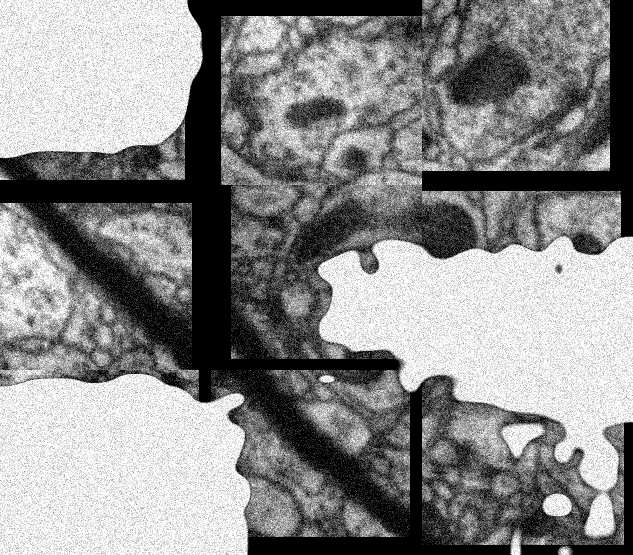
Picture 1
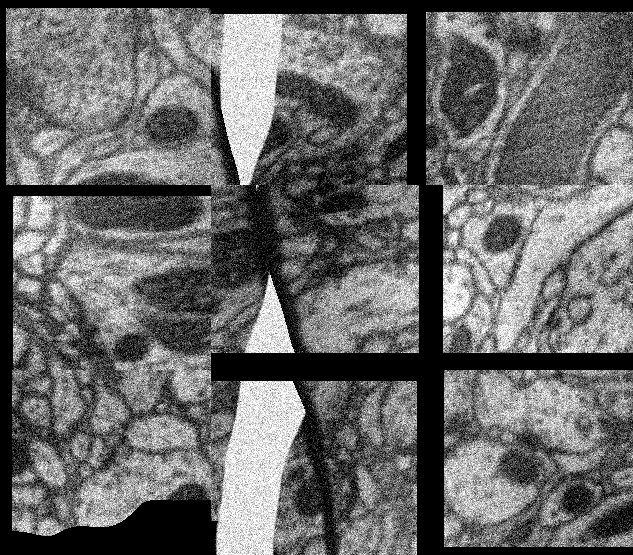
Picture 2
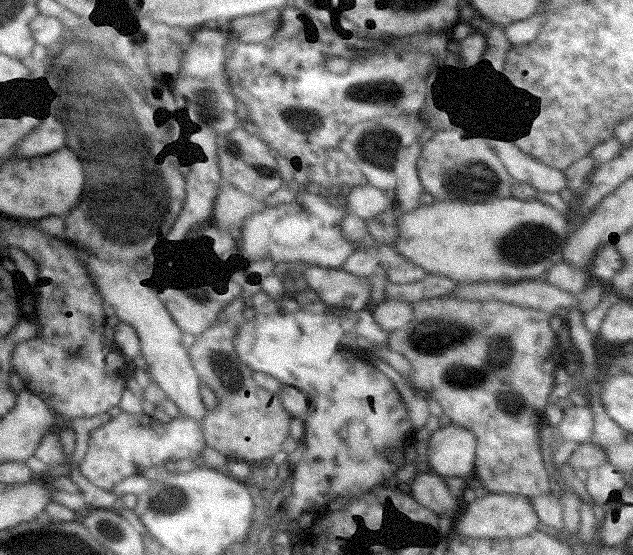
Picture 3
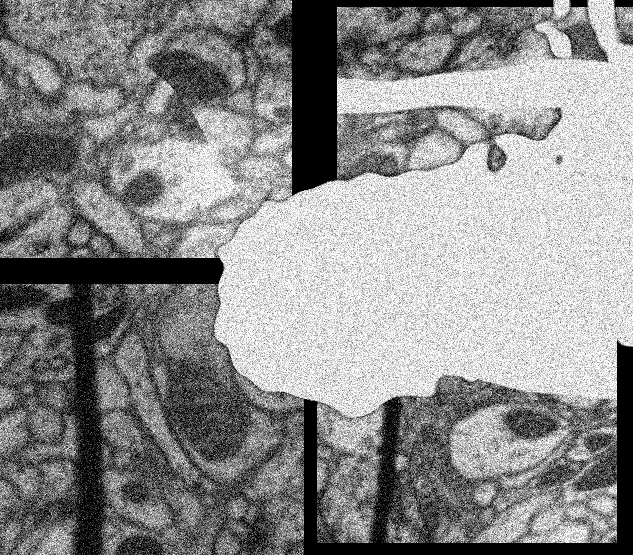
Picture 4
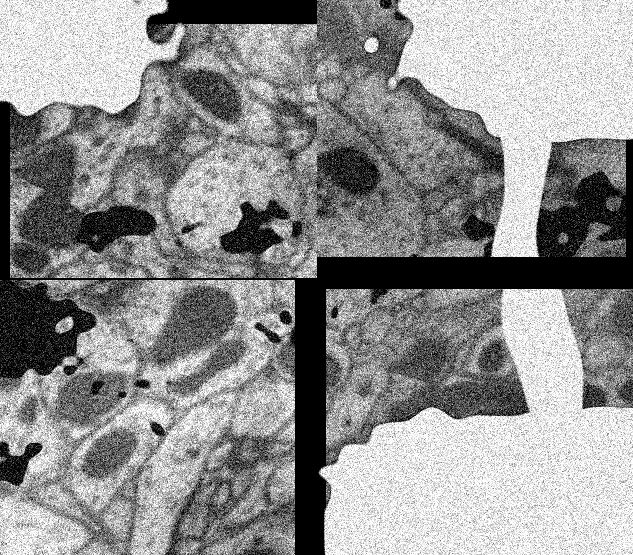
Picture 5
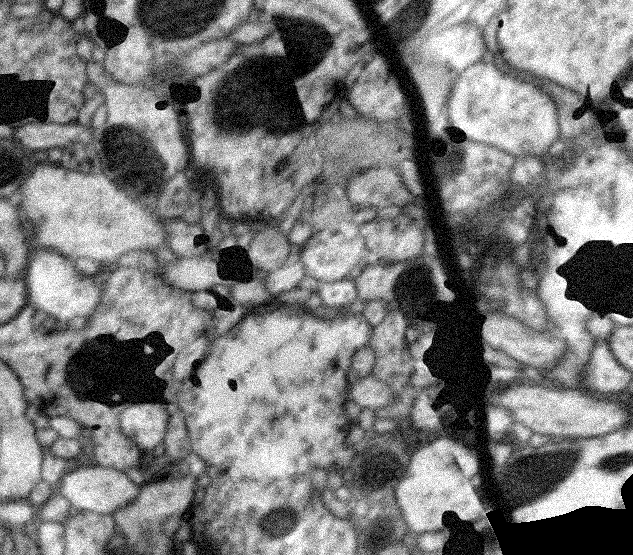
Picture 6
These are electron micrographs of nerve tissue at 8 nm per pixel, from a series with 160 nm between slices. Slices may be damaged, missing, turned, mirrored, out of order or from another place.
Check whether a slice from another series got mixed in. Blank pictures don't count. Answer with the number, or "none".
5

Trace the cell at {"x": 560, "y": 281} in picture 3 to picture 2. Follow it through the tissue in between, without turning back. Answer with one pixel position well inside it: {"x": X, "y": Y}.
{"x": 28, "y": 241}

